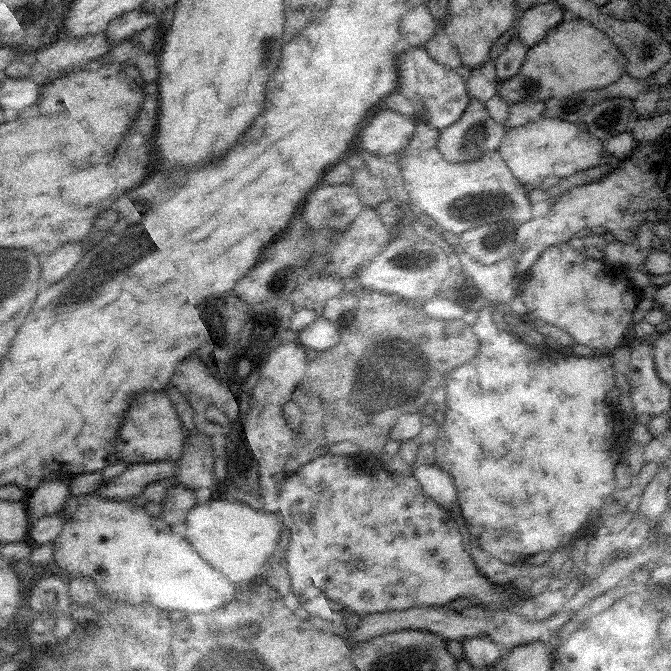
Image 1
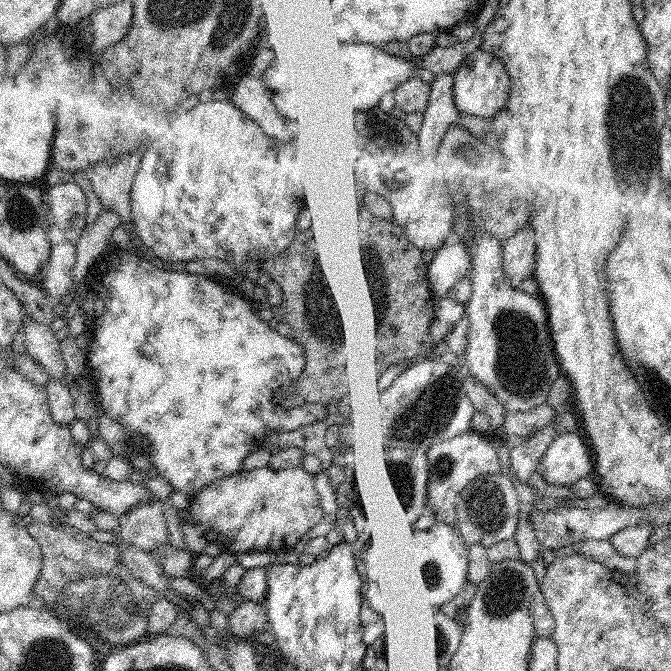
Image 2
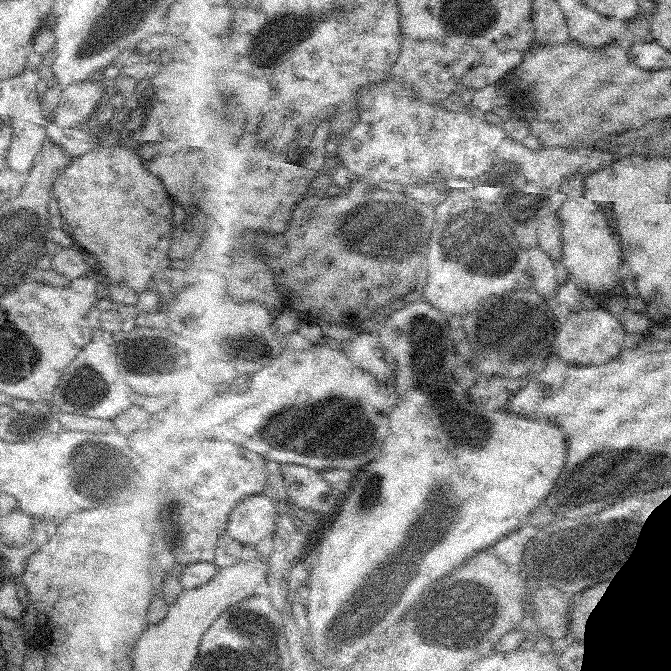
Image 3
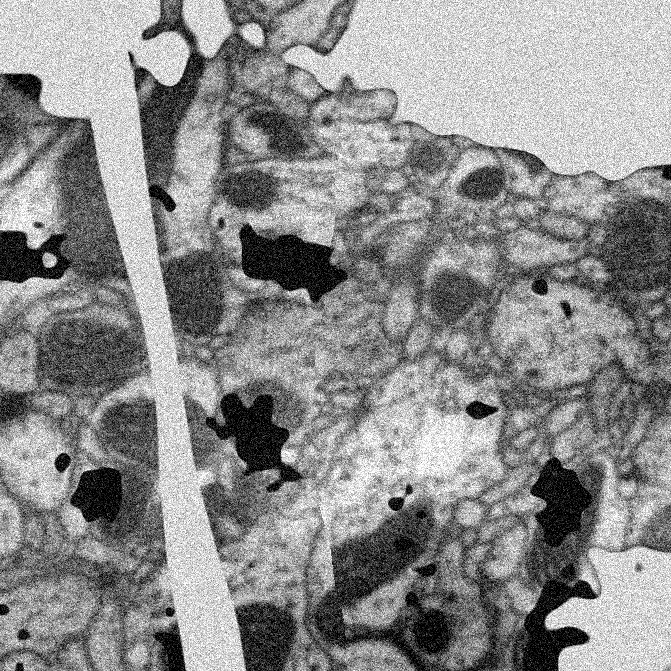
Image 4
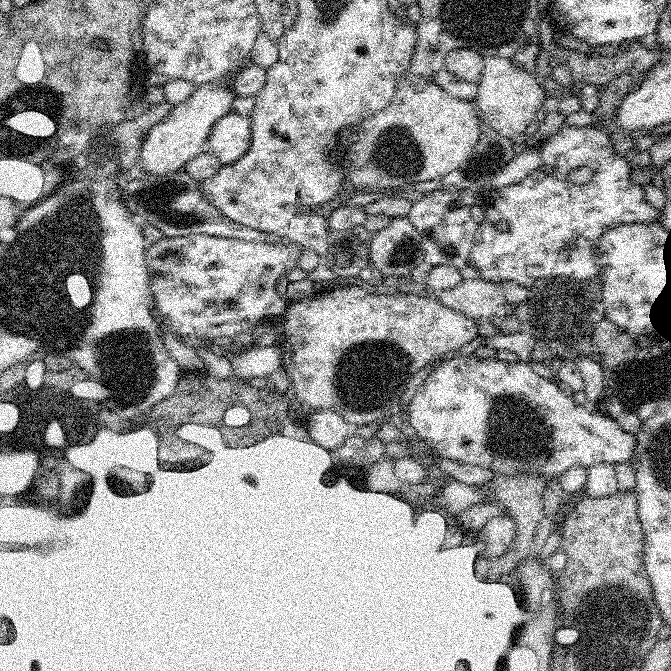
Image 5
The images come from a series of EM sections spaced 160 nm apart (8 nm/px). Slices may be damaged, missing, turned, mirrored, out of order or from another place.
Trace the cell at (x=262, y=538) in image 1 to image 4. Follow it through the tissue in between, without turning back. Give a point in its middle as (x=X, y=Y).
(x=35, y=459)

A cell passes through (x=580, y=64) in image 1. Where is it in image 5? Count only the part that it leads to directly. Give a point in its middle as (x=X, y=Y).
(x=424, y=134)

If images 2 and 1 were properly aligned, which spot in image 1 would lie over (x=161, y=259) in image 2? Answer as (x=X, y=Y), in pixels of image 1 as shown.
(x=452, y=544)

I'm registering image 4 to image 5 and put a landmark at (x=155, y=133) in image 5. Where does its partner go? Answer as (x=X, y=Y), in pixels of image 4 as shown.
(x=233, y=62)

